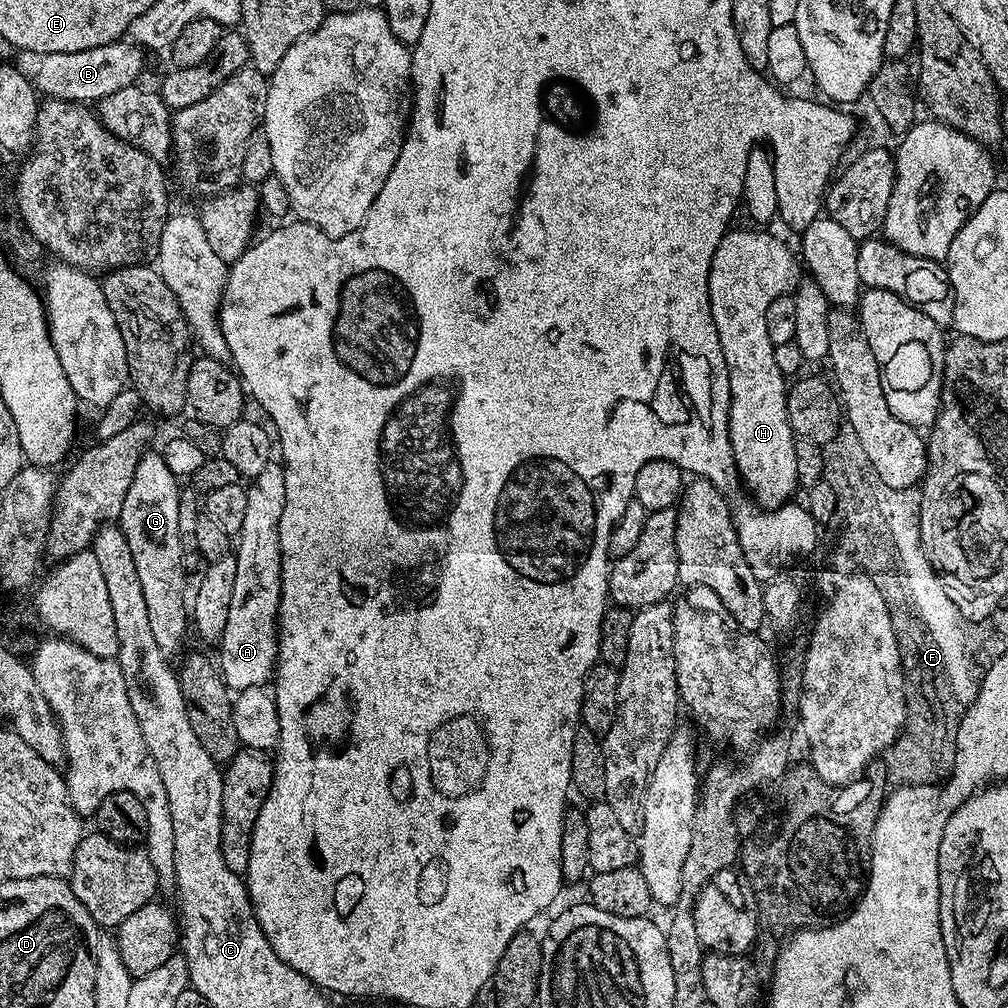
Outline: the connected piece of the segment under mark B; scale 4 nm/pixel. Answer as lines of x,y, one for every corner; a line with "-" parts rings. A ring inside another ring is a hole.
123,39
86,50
46,52
37,59
40,61
36,64
36,73
31,73
30,79
41,97
87,105
117,90
133,87
144,68
144,56
145,49

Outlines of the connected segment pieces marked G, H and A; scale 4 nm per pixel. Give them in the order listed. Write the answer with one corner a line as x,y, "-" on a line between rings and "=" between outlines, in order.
159,451
145,452
138,462
138,470
134,470
134,482
130,482
130,491
126,494
126,502
122,502
118,521
122,534
126,534
134,566
138,569
138,582
142,582
150,631
154,633
154,642
158,642
158,650
162,650
167,658
179,657
185,651
184,639
188,632
190,636
190,608
186,596
184,600
186,573
180,564
182,542
178,542
180,484
=
729,230
714,250
708,279
710,310
714,314
714,326
718,326
718,342
722,342
722,354
726,358
726,370
730,378
728,429
732,463
743,487
745,484
752,491
751,499
765,510
789,503
798,489
798,465
794,458
797,437
792,435
786,414
786,377
779,372
774,360
776,345
770,342
770,334
766,334
766,309
770,307
770,302
779,296
789,295
802,279
802,264
797,253
793,252
778,237
768,232
=
265,463
256,473
252,484
247,485
246,514
234,544
234,594
230,594
226,630
222,630
218,641
220,674
224,677
224,685
236,692
267,685
276,670
282,570
280,523
282,510
286,510
286,478
279,463

